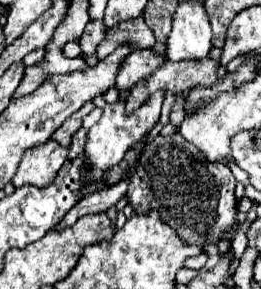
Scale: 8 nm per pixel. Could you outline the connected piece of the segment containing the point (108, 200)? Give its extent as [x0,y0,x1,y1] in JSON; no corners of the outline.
[56,179,128,231]

